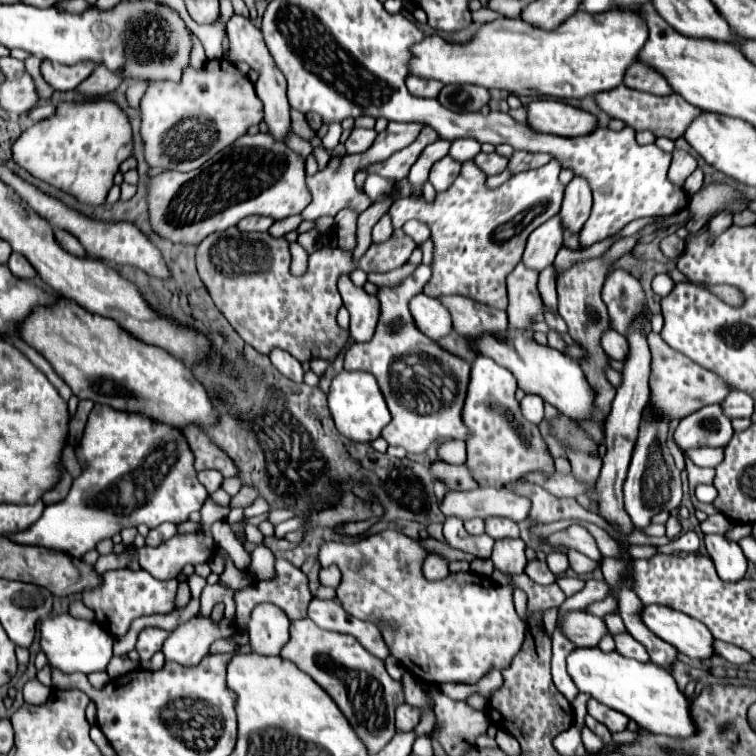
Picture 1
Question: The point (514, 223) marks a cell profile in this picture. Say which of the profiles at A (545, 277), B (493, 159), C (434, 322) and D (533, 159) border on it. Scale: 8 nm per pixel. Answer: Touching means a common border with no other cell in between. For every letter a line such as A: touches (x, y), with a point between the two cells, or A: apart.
A: apart
B: touches (479, 168)
C: touches (429, 296)
D: touches (533, 168)

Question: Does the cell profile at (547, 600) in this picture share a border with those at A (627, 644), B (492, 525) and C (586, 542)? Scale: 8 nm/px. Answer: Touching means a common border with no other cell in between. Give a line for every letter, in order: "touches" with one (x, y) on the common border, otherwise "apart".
A: apart
B: apart
C: apart

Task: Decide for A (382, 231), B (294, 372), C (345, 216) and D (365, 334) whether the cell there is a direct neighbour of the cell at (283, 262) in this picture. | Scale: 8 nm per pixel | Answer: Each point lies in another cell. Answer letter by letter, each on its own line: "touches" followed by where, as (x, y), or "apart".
A: touches (386, 240)
B: touches (287, 352)
C: touches (343, 249)
D: touches (337, 288)

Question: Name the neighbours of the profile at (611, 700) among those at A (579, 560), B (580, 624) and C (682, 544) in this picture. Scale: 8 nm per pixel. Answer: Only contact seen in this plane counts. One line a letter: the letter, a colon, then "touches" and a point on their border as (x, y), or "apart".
A: apart
B: touches (587, 647)
C: apart

